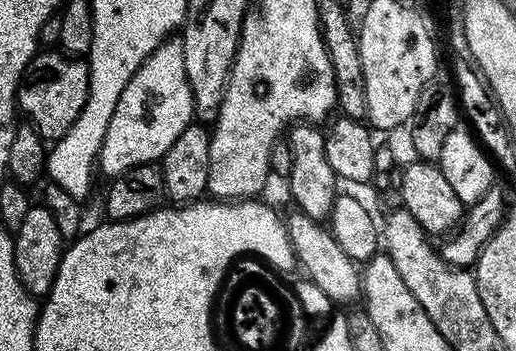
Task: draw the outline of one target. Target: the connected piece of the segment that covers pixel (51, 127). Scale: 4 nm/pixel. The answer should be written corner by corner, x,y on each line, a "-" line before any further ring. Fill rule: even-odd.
41,49
32,55
20,85
16,87
16,104
40,137
54,144
70,132
74,120
82,112
88,99
88,63
83,57
61,52
59,49

